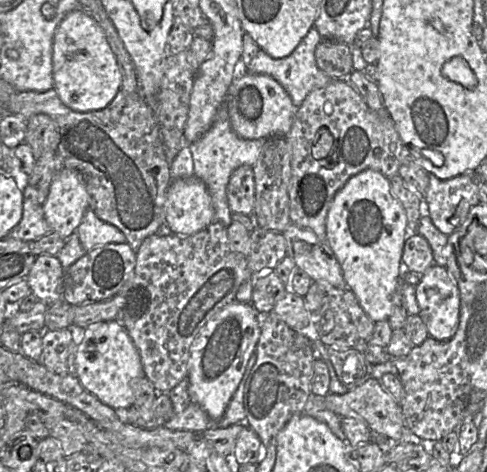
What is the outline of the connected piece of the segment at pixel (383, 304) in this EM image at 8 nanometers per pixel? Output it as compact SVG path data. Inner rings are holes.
M366 169L350 177L335 194L326 217L326 242L341 266L343 278L359 305L374 322L388 320L393 310L393 294L400 281L400 263L406 240L407 217L400 201L391 192L389 178Z

